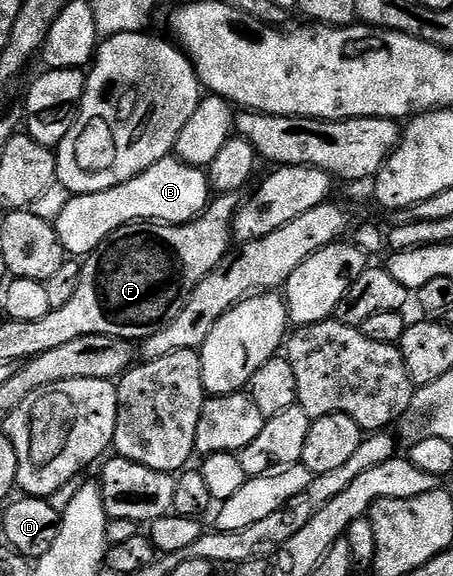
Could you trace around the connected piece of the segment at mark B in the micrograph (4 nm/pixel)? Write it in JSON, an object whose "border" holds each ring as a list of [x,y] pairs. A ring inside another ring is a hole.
{"border":[[[170,155],[147,167],[147,171],[135,175],[130,181],[119,183],[107,191],[70,196],[67,207],[63,207],[56,219],[55,228],[66,254],[81,259],[98,249],[119,227],[134,223],[186,225],[209,206],[210,200],[206,170],[186,165]]]}

